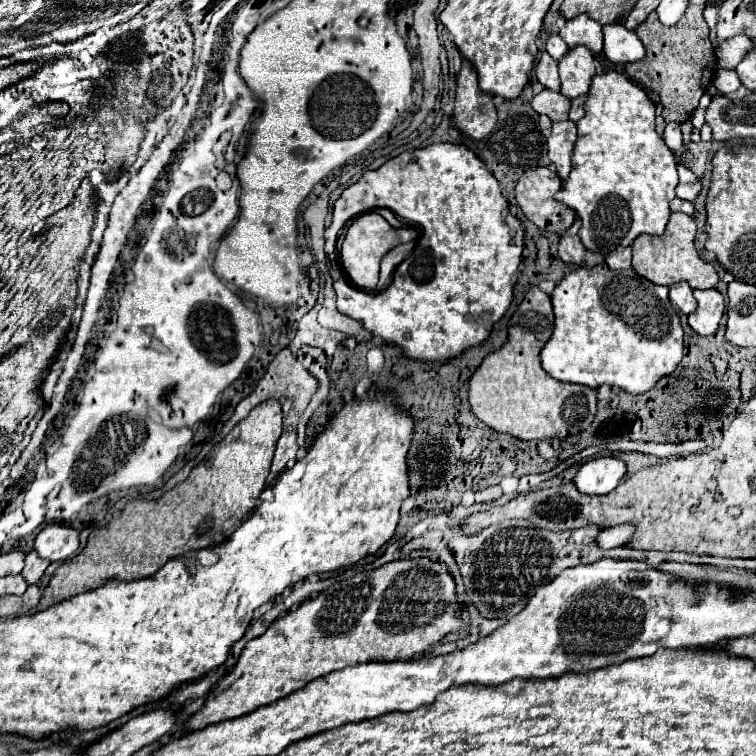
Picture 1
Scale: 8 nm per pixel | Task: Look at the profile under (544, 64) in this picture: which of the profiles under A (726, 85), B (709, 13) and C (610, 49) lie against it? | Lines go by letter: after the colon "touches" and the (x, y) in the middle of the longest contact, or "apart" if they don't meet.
A: apart
B: apart
C: apart

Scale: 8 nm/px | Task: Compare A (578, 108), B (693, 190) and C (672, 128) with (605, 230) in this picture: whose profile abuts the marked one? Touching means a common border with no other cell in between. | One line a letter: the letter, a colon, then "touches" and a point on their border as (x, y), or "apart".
A: touches (584, 110)
B: touches (674, 189)
C: touches (668, 148)

